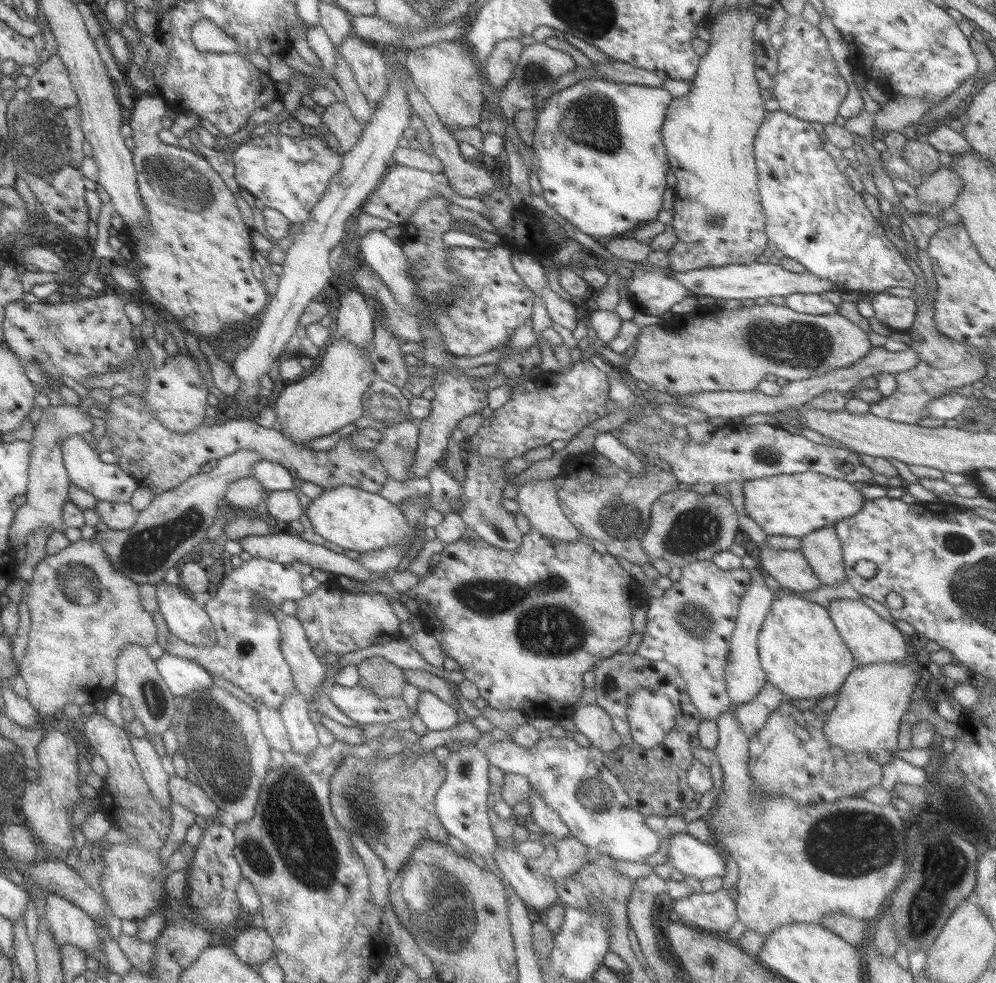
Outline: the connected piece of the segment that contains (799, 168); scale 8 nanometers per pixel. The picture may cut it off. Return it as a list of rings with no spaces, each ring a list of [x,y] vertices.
[[[779,109],[765,111],[755,133],[752,153],[757,173],[758,201],[764,214],[764,233],[783,257],[802,264],[806,272],[819,280],[833,282],[839,290],[869,295],[886,291],[911,292],[916,278],[909,266],[895,245],[885,237],[880,223],[875,221],[876,214],[866,207],[861,193],[853,191],[850,183],[845,181],[844,172],[837,169],[835,161],[823,149],[811,124]]]

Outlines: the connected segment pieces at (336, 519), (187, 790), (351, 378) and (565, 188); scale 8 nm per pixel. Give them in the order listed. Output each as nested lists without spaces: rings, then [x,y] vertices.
[[[336,486],[324,490],[305,509],[316,536],[327,542],[333,542],[343,550],[366,553],[388,546],[396,546],[402,552],[409,550],[411,541],[416,538],[412,527],[402,515],[398,505],[381,498],[378,493],[365,492],[351,486]]]
[[[172,775],[167,784],[170,800],[177,802],[183,809],[193,812],[210,822],[215,820],[217,806],[203,793],[197,785],[189,783],[185,778]]]
[[[332,337],[324,354],[315,360],[315,369],[308,376],[289,385],[284,385],[275,400],[275,419],[281,435],[297,446],[335,433],[341,427],[354,423],[362,416],[362,394],[373,374],[368,350],[363,351],[345,339]]]
[[[584,79],[575,85],[569,86],[563,90],[551,93],[542,103],[541,108],[534,114],[531,153],[532,164],[541,193],[539,197],[544,203],[560,216],[560,221],[569,222],[573,228],[579,232],[591,236],[598,241],[606,241],[611,238],[630,236],[632,231],[639,225],[651,222],[657,218],[661,207],[661,195],[666,188],[665,172],[668,170],[668,162],[665,147],[661,142],[661,125],[665,116],[667,105],[672,96],[663,88],[651,88],[649,86],[637,86],[635,84],[622,84],[604,79]]]

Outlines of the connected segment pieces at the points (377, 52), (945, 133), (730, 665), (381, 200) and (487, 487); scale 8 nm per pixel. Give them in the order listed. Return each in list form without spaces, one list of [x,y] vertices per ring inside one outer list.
[[[351,34],[343,38],[337,50],[346,60],[357,88],[373,110],[376,102],[385,94],[389,76],[382,50]]]
[[[943,120],[938,121],[933,130],[929,130],[922,139],[937,152],[949,154],[951,157],[961,153],[973,153],[962,133],[949,128]]]
[[[763,576],[750,579],[750,583],[742,594],[738,604],[738,613],[734,620],[734,627],[729,637],[728,653],[724,664],[722,681],[725,683],[725,692],[730,700],[730,706],[736,707],[753,700],[764,687],[766,678],[761,670],[757,654],[757,639],[765,615],[769,612],[772,591],[763,582]]]
[[[390,163],[388,169],[381,177],[379,184],[375,187],[375,190],[369,194],[365,199],[365,202],[360,206],[358,212],[363,212],[367,216],[375,216],[375,218],[381,218],[381,220],[387,220],[391,224],[403,225],[407,217],[417,208],[426,198],[433,195],[441,195],[446,198],[450,203],[459,206],[459,208],[465,208],[465,210],[471,210],[475,214],[479,214],[479,229],[485,232],[496,232],[496,228],[490,223],[488,219],[488,212],[486,206],[481,199],[467,198],[457,196],[450,187],[448,180],[443,176],[443,173],[432,173],[427,171],[420,171],[417,169],[409,168],[408,166],[395,165]]]
[[[464,448],[464,456],[464,481],[460,482],[460,487],[462,489],[460,494],[457,496],[457,498],[462,502],[462,507],[455,513],[460,516],[460,519],[465,523],[466,528],[473,530],[473,532],[477,534],[477,538],[483,540],[483,542],[487,542],[487,544],[491,544],[495,548],[499,548],[501,550],[515,550],[516,548],[519,548],[522,534],[517,527],[515,527],[513,514],[509,511],[505,511],[505,509],[501,507],[501,503],[499,503],[499,500],[501,500],[501,490],[507,483],[501,467],[505,464],[506,460],[503,460],[502,458],[481,458],[472,452],[472,450],[466,450],[466,448]]]

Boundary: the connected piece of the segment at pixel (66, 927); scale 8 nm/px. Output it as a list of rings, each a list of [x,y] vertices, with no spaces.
[[[48,892],[44,897],[43,921],[45,921],[46,930],[58,949],[62,944],[70,944],[83,952],[90,951],[94,950],[100,942],[93,927],[93,920],[77,906],[73,906],[52,892]]]

